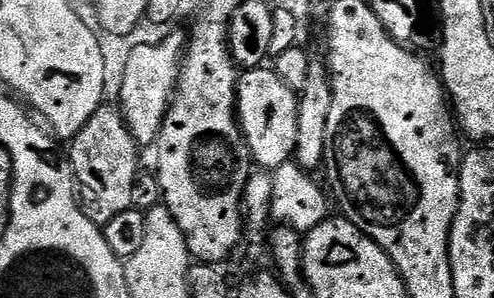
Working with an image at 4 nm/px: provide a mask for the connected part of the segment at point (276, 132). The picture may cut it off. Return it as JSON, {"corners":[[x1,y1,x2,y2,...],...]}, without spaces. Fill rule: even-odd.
{"corners":[[261,65,239,76,236,85,236,109,240,129,252,151,252,158,261,168,275,169,291,160,298,141,298,95,277,77,275,70]]}

